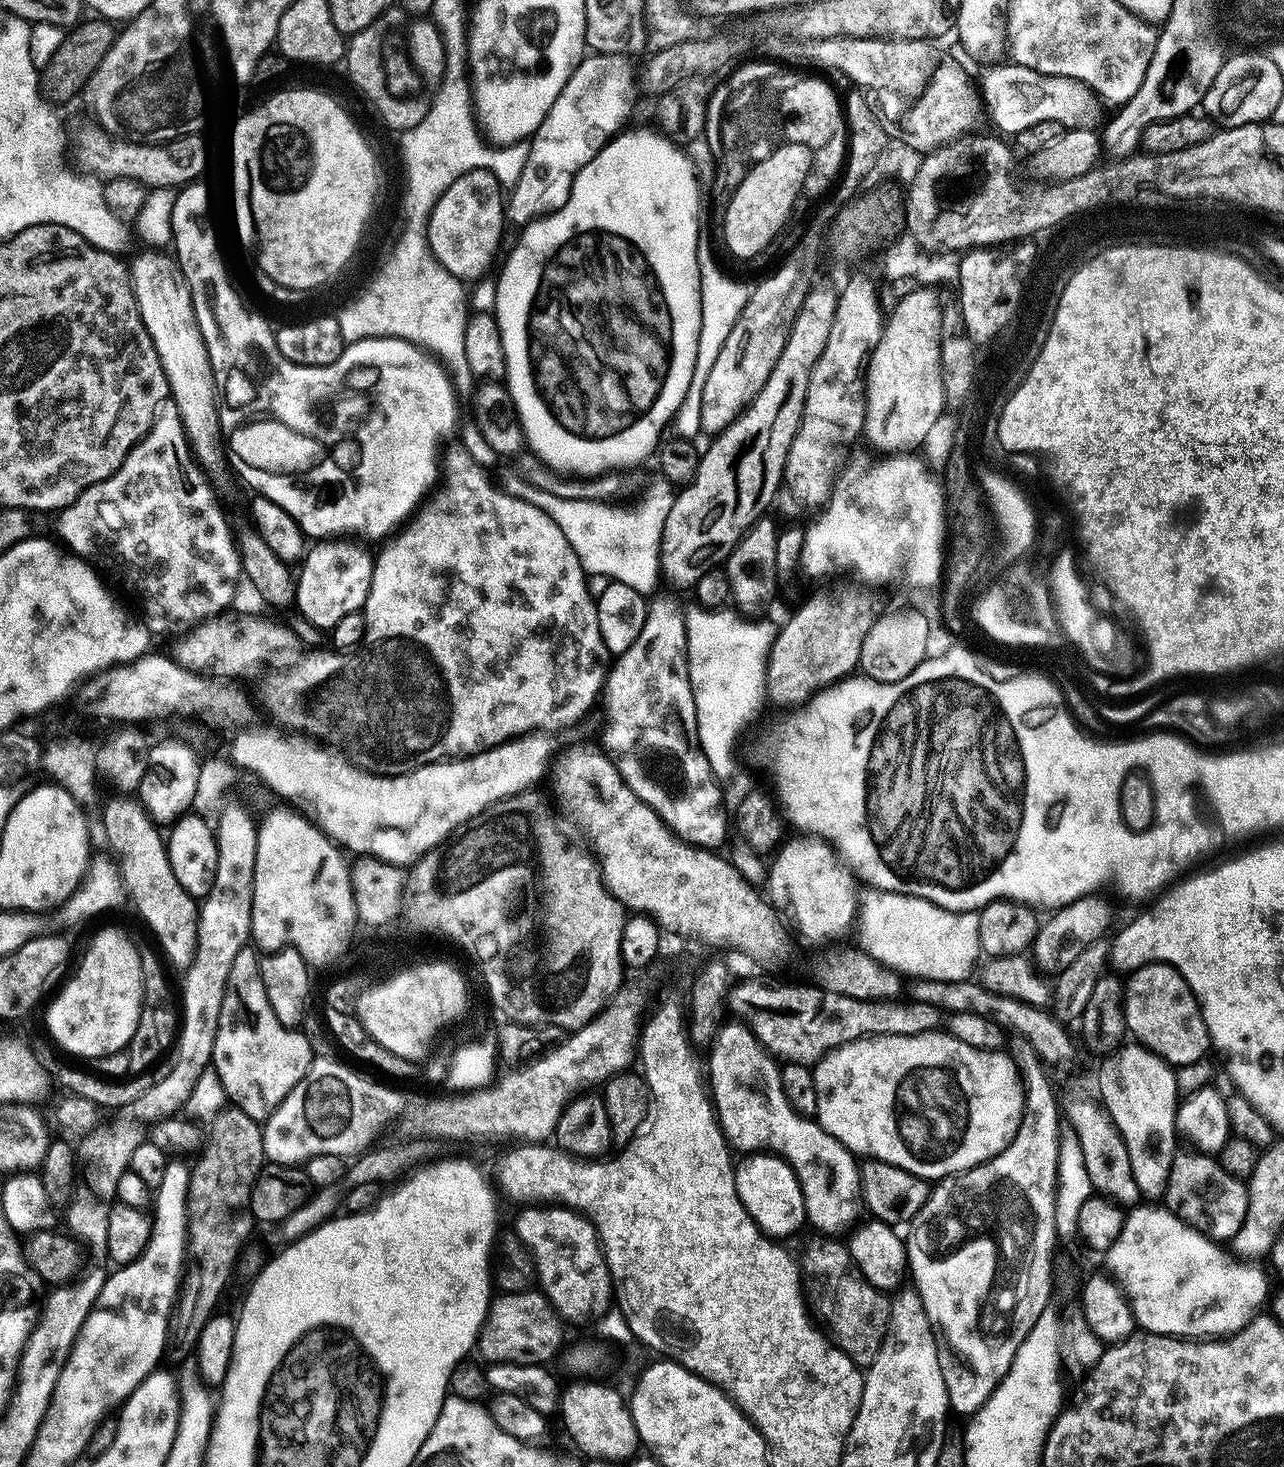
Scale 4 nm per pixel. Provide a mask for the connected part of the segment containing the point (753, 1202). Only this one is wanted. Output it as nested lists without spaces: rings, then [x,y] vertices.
[[[752,1154],[735,1165],[736,1189],[742,1206],[761,1232],[769,1238],[781,1238],[796,1232],[806,1220],[804,1195],[792,1167],[775,1154]]]

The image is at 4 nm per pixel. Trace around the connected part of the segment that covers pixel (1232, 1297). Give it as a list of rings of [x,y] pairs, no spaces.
[[[1140,1206],[1127,1213],[1122,1234],[1108,1248],[1107,1271],[1128,1297],[1136,1323],[1145,1333],[1222,1338],[1253,1319],[1268,1284],[1256,1266],[1228,1260],[1220,1248],[1217,1241],[1197,1232],[1167,1207]]]

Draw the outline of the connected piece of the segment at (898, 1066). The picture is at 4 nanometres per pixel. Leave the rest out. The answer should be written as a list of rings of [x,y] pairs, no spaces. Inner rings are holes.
[[[944,1030],[919,1032],[909,1036],[861,1036],[859,1040],[851,1040],[845,1044],[837,1045],[836,1048],[829,1049],[816,1061],[812,1073],[814,1074],[814,1086],[818,1090],[815,1119],[820,1127],[829,1132],[837,1142],[844,1145],[849,1152],[857,1157],[893,1164],[903,1172],[909,1172],[913,1178],[920,1179],[921,1176],[924,1180],[940,1182],[945,1178],[963,1174],[969,1168],[976,1167],[977,1164],[987,1164],[999,1152],[1006,1150],[1006,1146],[1014,1139],[1017,1130],[1020,1129],[1020,1122],[1024,1115],[1024,1089],[1017,1063],[1013,1057],[1004,1050],[975,1048],[973,1044],[962,1042],[957,1036],[950,1036]]]

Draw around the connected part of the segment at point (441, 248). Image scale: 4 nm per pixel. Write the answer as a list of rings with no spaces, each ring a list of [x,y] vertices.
[[[490,168],[470,170],[440,195],[429,217],[429,244],[439,262],[461,282],[476,280],[492,268],[506,229],[506,200],[500,197],[497,173]]]

